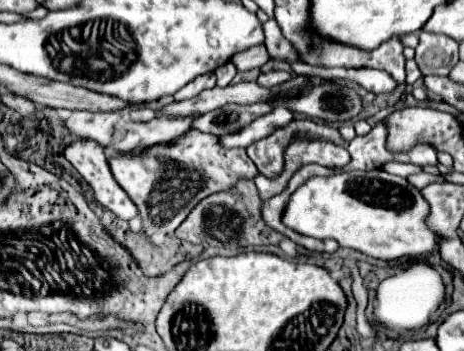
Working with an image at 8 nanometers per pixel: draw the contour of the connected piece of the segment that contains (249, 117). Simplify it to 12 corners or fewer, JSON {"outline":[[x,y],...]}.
{"outline":[[269,103],[225,105],[209,111],[195,129],[231,135],[273,111]]}

